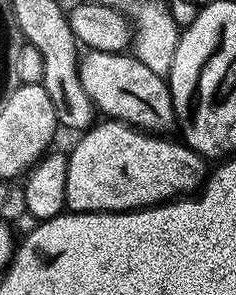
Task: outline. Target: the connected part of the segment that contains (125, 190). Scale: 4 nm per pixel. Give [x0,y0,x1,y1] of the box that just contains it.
[65,119,209,213]

